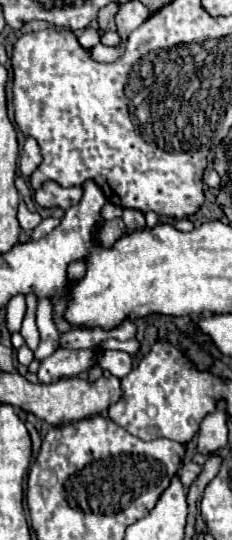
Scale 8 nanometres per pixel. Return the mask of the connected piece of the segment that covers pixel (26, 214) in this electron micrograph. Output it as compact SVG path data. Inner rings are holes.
M21 202L21 206L19 206L19 224L21 224L21 228L25 232L31 232L39 222L41 222L39 212L29 212L25 202Z

